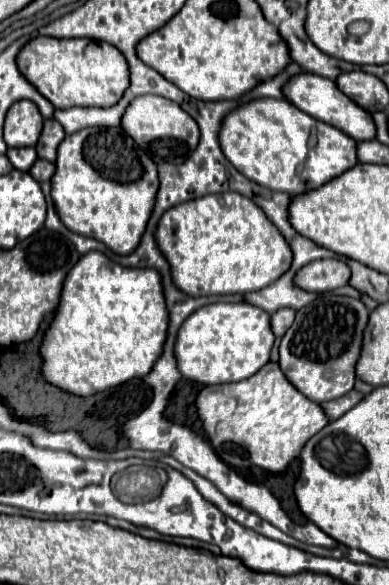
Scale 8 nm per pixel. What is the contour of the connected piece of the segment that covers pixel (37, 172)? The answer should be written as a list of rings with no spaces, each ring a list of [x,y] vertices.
[[[36,160],[36,162],[34,162],[34,168],[30,170],[30,174],[32,174],[38,182],[50,180],[50,178],[54,176],[54,172],[56,172],[56,164],[46,162],[46,160]]]

